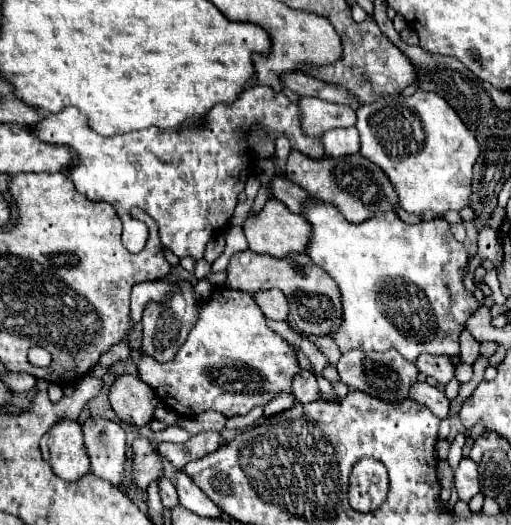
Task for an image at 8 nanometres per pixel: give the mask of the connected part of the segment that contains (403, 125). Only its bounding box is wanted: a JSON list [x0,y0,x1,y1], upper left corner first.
[356,91,480,215]

